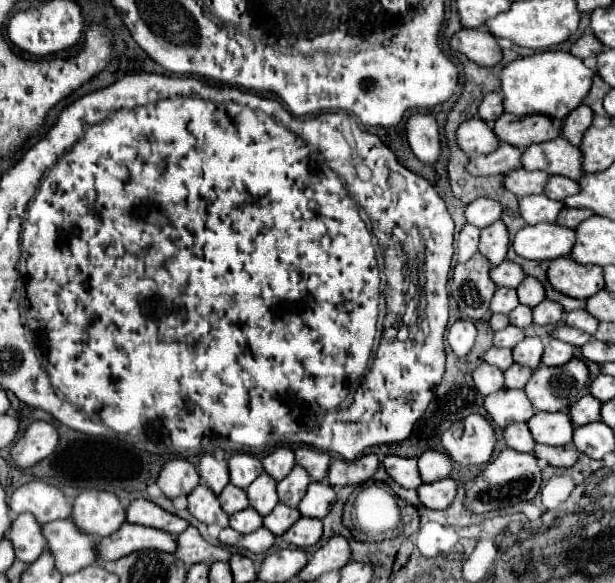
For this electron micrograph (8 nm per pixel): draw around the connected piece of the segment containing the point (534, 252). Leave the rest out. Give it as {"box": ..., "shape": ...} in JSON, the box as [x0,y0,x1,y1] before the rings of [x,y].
{"box":[513,223,575,261],"shape":[[[537,223],[525,225],[513,241],[513,249],[523,259],[553,261],[567,257],[575,245],[575,231],[559,223]]]}

